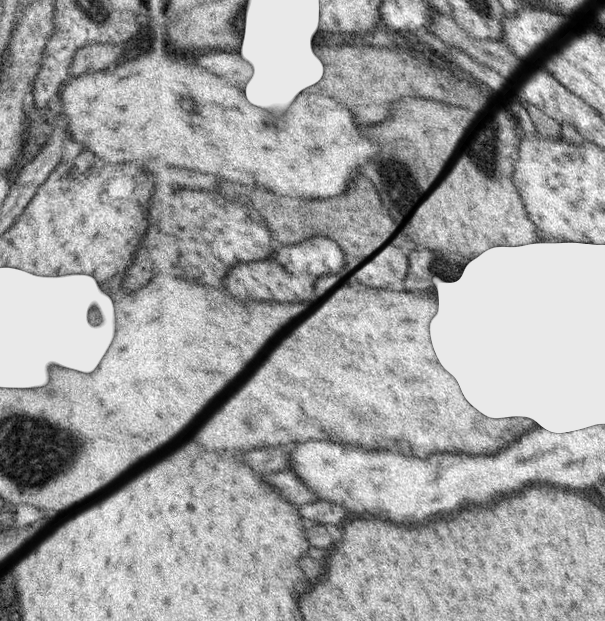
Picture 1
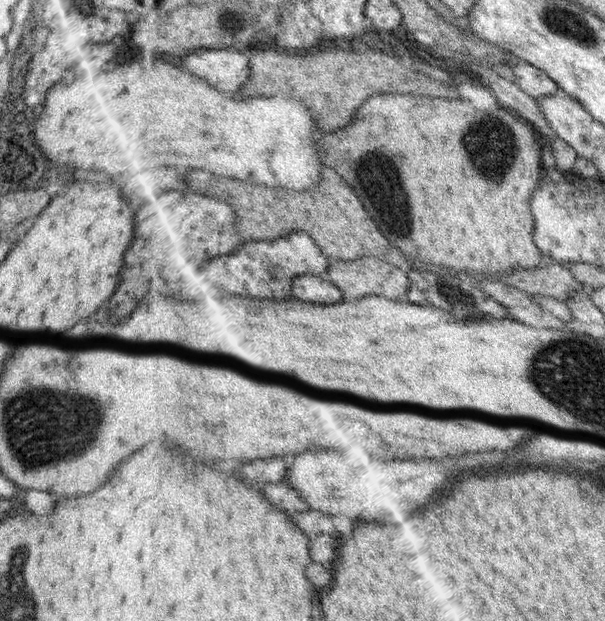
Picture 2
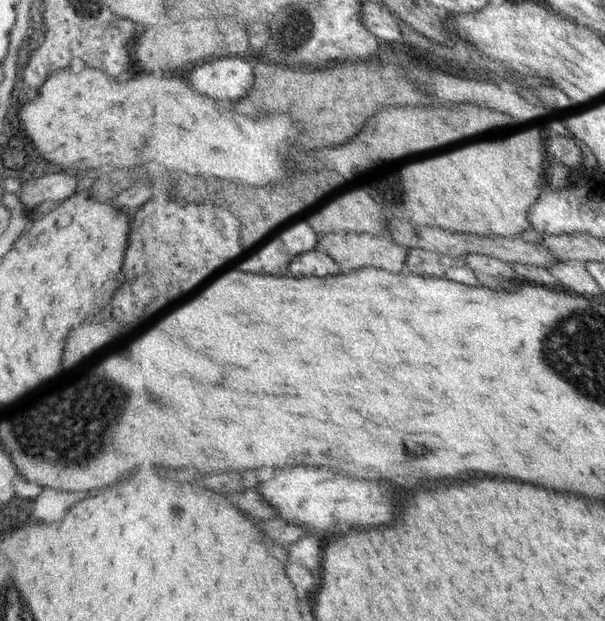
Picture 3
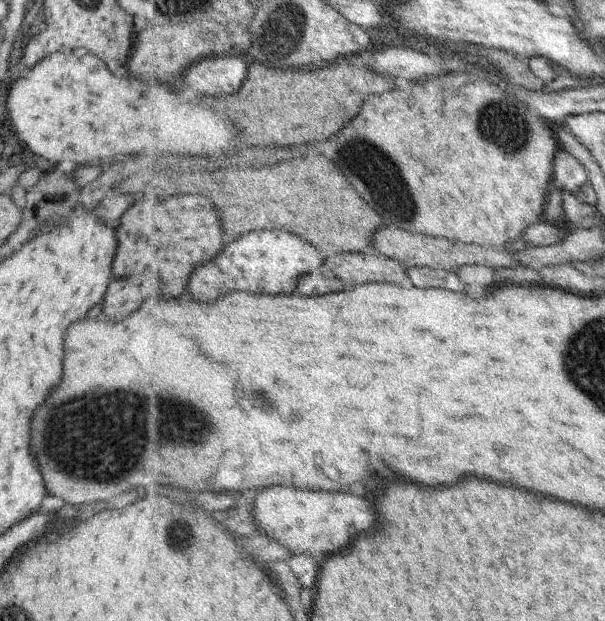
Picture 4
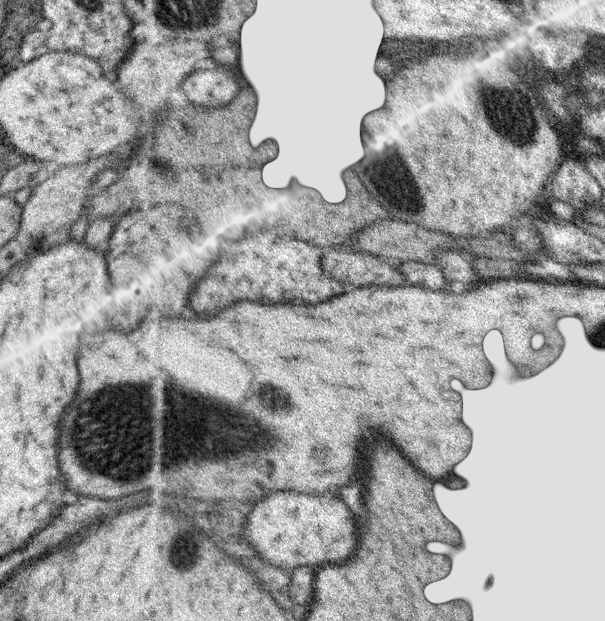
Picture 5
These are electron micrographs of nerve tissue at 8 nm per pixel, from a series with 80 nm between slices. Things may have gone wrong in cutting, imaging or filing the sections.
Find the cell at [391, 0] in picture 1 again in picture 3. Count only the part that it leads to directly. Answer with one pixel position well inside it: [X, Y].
[379, 19]

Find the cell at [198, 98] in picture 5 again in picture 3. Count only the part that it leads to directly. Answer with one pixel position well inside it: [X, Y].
[227, 79]

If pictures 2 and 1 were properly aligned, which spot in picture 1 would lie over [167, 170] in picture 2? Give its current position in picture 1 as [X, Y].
[182, 176]

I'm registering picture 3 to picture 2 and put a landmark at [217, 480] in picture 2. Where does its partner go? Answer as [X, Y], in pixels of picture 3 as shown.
[206, 480]

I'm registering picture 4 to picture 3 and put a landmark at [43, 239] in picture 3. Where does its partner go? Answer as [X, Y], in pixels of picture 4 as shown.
[39, 231]

